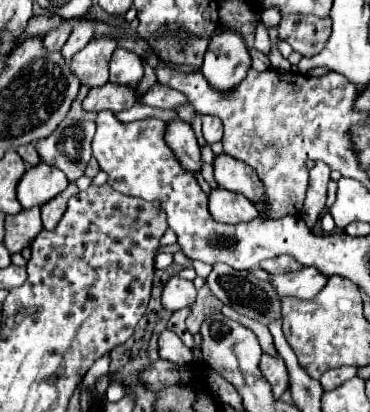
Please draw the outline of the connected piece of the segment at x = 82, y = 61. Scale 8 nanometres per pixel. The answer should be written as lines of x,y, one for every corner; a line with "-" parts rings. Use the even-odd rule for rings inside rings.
97,36
73,56
71,60
71,70
77,74
81,84
93,88
93,86
103,86
109,80
109,58
113,50
117,48
115,40
97,40

